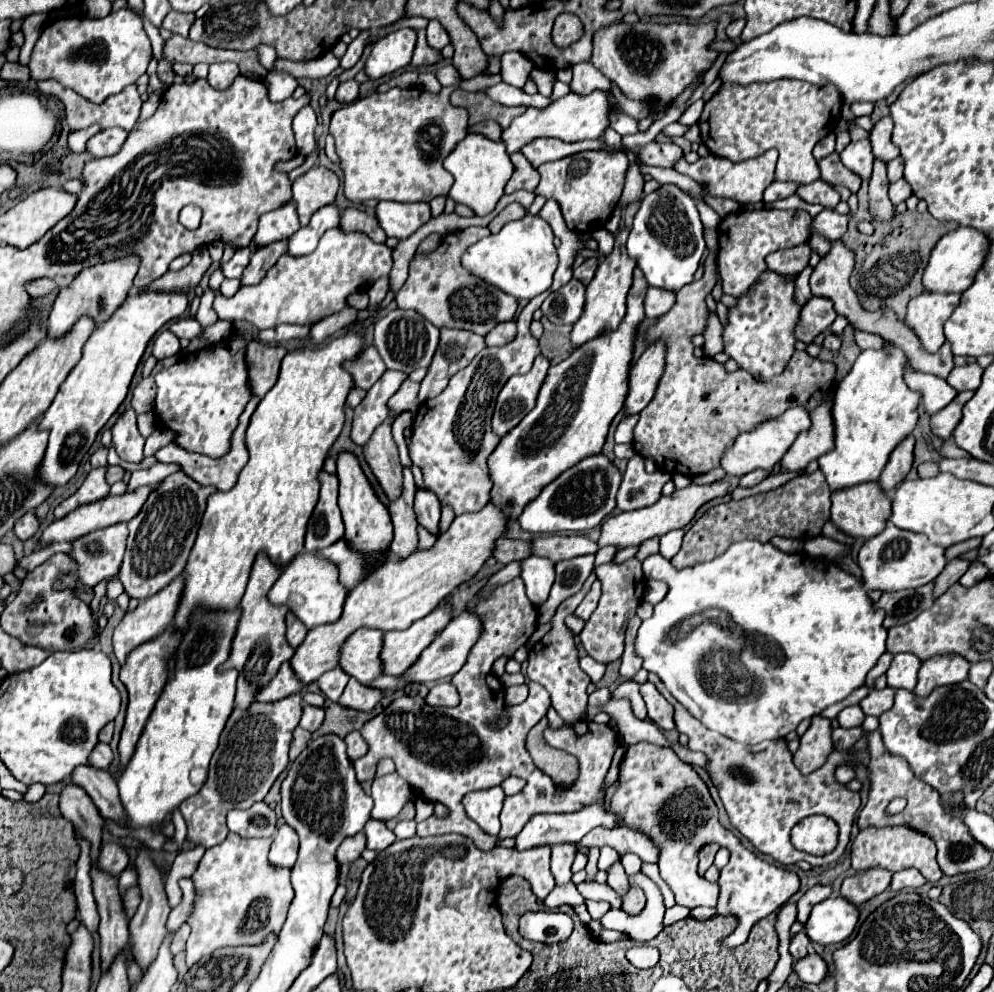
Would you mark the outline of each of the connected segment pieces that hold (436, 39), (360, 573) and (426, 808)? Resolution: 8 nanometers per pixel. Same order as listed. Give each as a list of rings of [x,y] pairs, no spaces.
[[[429,20],[427,26],[427,44],[435,50],[443,50],[449,44],[449,34],[439,20]]]
[[[339,540],[339,542],[335,542],[333,546],[329,546],[329,548],[321,550],[321,552],[339,566],[339,574],[341,574],[339,580],[349,590],[353,590],[353,586],[359,584],[367,576],[367,572],[369,572],[369,568],[365,566],[363,556],[353,552],[345,544],[345,540]]]
[[[417,798],[415,800],[415,806],[417,806],[417,816],[415,816],[415,820],[417,822],[421,822],[421,820],[425,820],[425,818],[429,818],[431,814],[433,814],[433,802],[431,800],[425,800],[425,798]]]

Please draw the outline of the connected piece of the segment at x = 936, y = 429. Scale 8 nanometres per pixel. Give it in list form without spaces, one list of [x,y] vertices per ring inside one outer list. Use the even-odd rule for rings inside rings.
[[[971,390],[959,392],[949,406],[945,406],[943,410],[939,410],[939,412],[935,412],[935,414],[931,416],[931,430],[933,430],[933,434],[935,434],[937,438],[943,438],[943,440],[951,438],[955,426],[959,424],[961,416],[963,416],[963,412],[961,412],[963,406],[965,406],[971,398],[973,398],[973,392],[971,392]]]

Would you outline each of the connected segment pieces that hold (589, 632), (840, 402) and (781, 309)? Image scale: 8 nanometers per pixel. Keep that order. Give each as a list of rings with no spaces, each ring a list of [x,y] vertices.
[[[631,558],[627,562],[621,564],[601,564],[595,568],[597,580],[601,582],[603,588],[603,596],[599,600],[597,610],[593,612],[591,620],[585,624],[585,628],[581,630],[579,638],[583,648],[587,650],[587,654],[601,662],[601,664],[609,664],[613,660],[619,660],[623,654],[623,638],[625,638],[625,626],[627,620],[631,616],[635,616],[637,606],[643,600],[643,590],[645,590],[645,578],[641,572],[641,562],[637,558]]]
[[[897,346],[889,354],[885,348],[863,350],[849,374],[837,384],[833,404],[835,448],[819,458],[819,468],[831,490],[879,480],[893,448],[913,432],[921,396],[905,384],[903,364],[907,364],[907,356]]]
[[[765,272],[755,288],[739,298],[739,306],[729,310],[729,324],[723,328],[725,354],[733,358],[739,368],[751,372],[757,378],[771,378],[783,372],[791,354],[795,352],[793,328],[799,322],[801,306],[793,300],[793,280],[787,280],[775,272]]]

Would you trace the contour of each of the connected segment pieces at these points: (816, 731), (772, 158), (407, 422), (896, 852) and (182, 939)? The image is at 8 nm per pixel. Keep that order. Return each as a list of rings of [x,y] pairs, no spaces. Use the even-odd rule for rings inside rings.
[[[813,716],[809,730],[801,736],[799,750],[793,754],[793,762],[803,774],[811,774],[825,764],[831,752],[833,752],[831,720]]]
[[[769,150],[763,156],[751,158],[747,162],[731,162],[727,158],[719,158],[713,154],[707,158],[699,158],[695,164],[689,164],[689,162],[685,162],[685,158],[679,158],[673,168],[685,176],[691,176],[693,180],[697,180],[701,184],[707,184],[707,188],[713,196],[729,196],[741,204],[749,204],[749,202],[755,204],[755,202],[763,200],[765,188],[771,182],[775,182],[775,164],[777,164],[777,150]],[[737,196],[743,196],[743,200]]]
[[[404,412],[397,417],[392,425],[392,435],[397,444],[399,451],[399,458],[401,464],[408,468],[411,467],[411,459],[408,454],[408,447],[404,437],[404,430],[412,426],[414,420],[414,415],[410,412]]]
[[[865,828],[863,832],[859,832],[859,836],[853,842],[851,848],[851,866],[857,872],[863,872],[867,868],[873,866],[881,866],[881,868],[889,868],[891,872],[899,872],[899,870],[907,870],[907,868],[917,868],[927,882],[937,882],[941,878],[941,868],[935,860],[937,848],[935,842],[925,836],[919,834],[911,828]]]
[[[185,924],[185,926],[181,926],[179,928],[179,932],[173,936],[173,942],[171,942],[171,952],[175,952],[175,956],[177,954],[181,954],[181,952],[185,952],[185,944],[187,944],[187,938],[189,938],[189,924]]]

